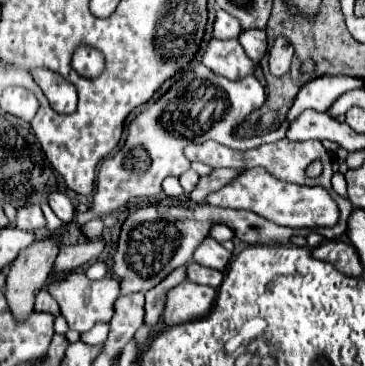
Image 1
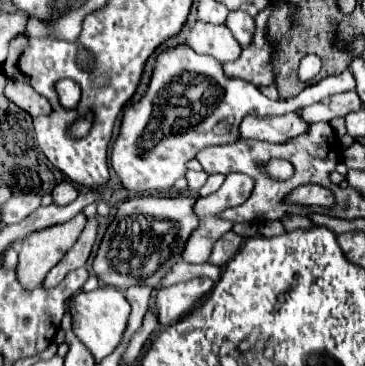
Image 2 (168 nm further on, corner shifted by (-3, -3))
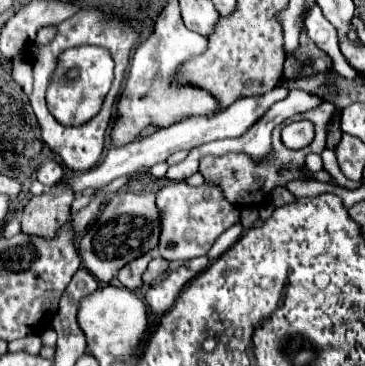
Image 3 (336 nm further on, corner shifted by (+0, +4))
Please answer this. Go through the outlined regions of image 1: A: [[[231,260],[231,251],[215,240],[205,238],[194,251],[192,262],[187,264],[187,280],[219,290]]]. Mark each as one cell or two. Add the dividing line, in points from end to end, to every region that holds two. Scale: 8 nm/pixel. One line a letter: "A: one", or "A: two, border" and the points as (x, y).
A: two, border (193, 260), (209, 266), (225, 273)

